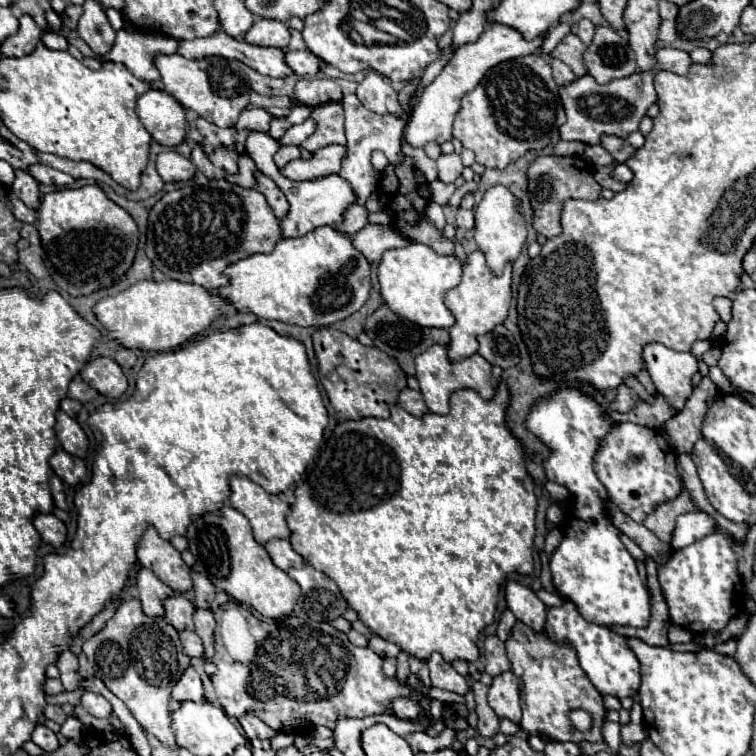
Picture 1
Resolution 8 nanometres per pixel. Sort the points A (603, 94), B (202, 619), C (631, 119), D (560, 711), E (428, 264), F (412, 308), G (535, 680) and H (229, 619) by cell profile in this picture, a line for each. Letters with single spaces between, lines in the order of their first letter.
A C
B
D G
E F
H

